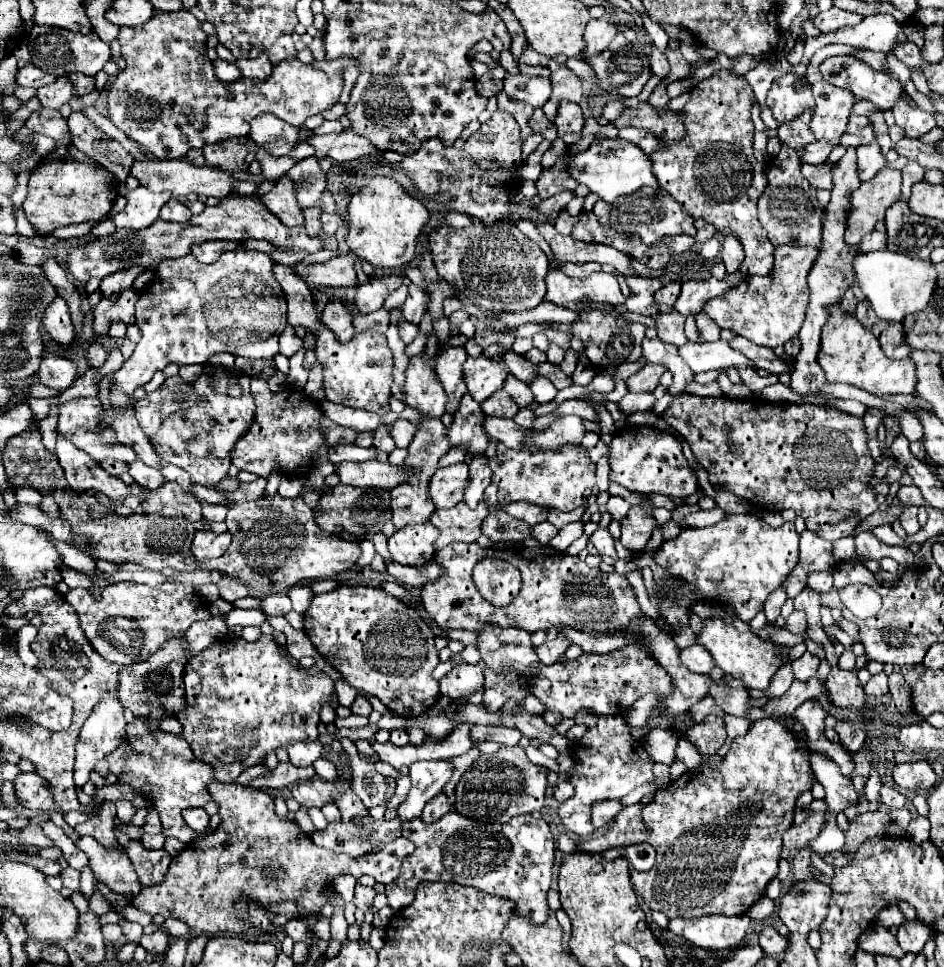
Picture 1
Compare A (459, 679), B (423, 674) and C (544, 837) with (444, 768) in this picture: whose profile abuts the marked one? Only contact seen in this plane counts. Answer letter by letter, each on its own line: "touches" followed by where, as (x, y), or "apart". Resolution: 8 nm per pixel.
A: apart
B: apart
C: touches (411, 819)

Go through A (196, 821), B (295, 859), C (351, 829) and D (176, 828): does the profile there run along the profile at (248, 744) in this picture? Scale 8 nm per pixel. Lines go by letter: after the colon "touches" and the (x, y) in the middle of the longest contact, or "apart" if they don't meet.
A: apart
B: touches (225, 782)
C: apart
D: touches (197, 758)

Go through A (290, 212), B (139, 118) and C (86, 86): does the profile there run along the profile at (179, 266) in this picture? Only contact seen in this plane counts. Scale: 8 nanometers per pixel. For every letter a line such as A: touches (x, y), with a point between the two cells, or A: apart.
A: apart
B: apart
C: apart

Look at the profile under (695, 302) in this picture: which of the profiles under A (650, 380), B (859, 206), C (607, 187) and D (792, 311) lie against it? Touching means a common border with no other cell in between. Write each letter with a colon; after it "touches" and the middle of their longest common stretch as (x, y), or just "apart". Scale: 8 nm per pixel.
A: apart
B: apart
C: apart
D: touches (723, 293)

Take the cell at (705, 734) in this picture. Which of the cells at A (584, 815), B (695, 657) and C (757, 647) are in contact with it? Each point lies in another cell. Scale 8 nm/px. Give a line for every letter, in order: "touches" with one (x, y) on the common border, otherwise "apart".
A: apart
B: apart
C: apart

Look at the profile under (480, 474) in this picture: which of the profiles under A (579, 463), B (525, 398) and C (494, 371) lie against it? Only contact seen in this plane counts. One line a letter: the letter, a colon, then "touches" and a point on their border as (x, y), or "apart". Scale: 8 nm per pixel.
A: touches (490, 469)
B: apart
C: apart

